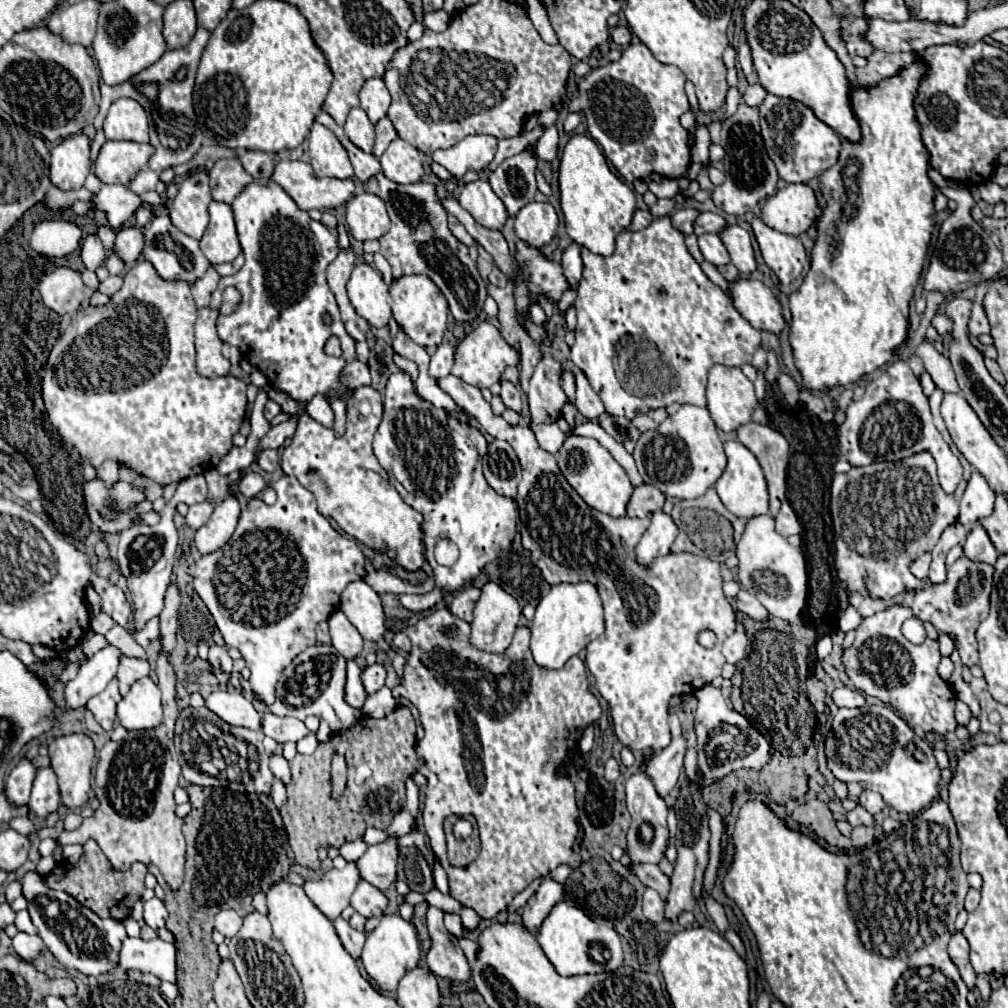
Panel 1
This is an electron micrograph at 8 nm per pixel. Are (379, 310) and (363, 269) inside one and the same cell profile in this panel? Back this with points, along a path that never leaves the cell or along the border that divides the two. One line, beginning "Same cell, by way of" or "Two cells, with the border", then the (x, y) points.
Same cell, by way of (374, 303), (369, 275)

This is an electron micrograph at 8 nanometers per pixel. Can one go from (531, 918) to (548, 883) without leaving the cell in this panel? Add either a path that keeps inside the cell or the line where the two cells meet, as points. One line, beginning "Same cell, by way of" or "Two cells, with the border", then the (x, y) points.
Same cell, by way of (547, 901)

